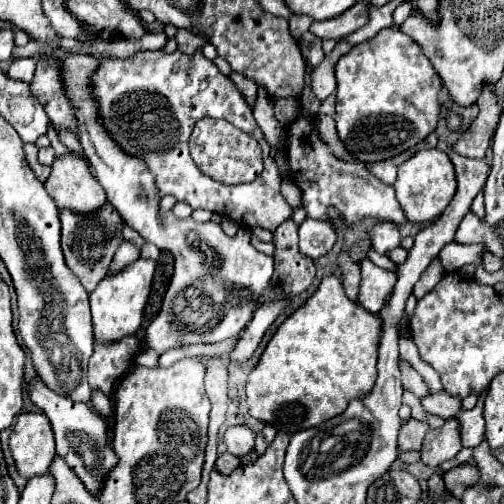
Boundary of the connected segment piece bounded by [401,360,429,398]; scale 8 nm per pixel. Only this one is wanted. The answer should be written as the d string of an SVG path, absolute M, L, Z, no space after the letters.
M401 360L401 372L403 372L403 386L407 390L411 390L419 398L429 394L429 386L425 384L425 380L413 368L409 368L409 364L405 360Z

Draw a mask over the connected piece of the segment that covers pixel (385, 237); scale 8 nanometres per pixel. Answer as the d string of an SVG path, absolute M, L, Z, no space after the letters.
M381 222L371 230L371 244L379 254L387 254L395 250L399 242L401 242L399 226L395 226L393 222Z

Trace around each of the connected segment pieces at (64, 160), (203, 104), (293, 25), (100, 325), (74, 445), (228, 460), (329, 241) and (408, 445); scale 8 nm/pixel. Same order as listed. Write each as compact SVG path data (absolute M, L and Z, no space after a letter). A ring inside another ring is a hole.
M75 154L55 158L45 190L59 210L69 208L77 214L95 214L107 202L107 196L91 174L89 164Z
M139 50L129 58L97 56L97 60L101 60L101 68L93 72L93 100L97 100L101 124L123 152L145 160L149 172L155 176L157 194L161 198L173 196L179 202L187 202L193 210L205 208L239 224L259 226L271 232L291 218L293 208L281 196L281 178L271 158L271 146L255 124L251 106L233 80L221 74L201 50L193 56L181 50L171 54L163 50ZM205 116L223 118L243 132L249 128L247 132L261 144L265 160L265 170L257 180L241 186L225 186L195 166L189 156L189 136L195 122Z
M291 14L291 16L289 16L289 30L291 30L291 34L299 40L301 34L309 30L311 22L313 22L313 20L311 20L309 16L297 16L297 14Z
M139 258L129 266L125 266L121 272L107 274L97 284L97 288L89 294L95 342L115 342L115 340L121 340L123 336L137 332L143 320L143 308L151 292L153 272L155 272L155 262Z
M39 380L33 386L29 386L29 394L31 394L33 404L37 404L43 410L43 414L51 420L51 426L55 432L55 442L57 442L57 454L83 480L85 488L91 494L95 494L101 488L105 474L117 464L117 456L113 454L113 450L109 448L109 442L107 442L107 426L105 426L103 418L89 404L73 402L67 396L59 396L55 392L51 392Z
M223 452L223 454L217 458L217 462L215 462L215 468L221 470L223 474L229 474L229 472L233 472L233 470L239 468L239 466L241 466L241 460L239 460L237 456L229 454L229 452Z
M305 218L299 226L299 248L309 258L325 256L337 242L337 232L329 220Z
M409 418L407 422L401 424L401 430L399 430L399 450L401 452L407 452L407 450L419 452L423 448L423 440L429 430L431 430L429 424Z

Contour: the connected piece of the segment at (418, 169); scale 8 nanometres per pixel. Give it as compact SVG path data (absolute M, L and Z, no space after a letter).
M437 148L419 150L415 156L411 156L407 162L401 164L393 188L397 192L397 200L399 200L401 208L405 210L409 222L415 222L415 224L433 222L441 216L441 212L447 208L447 204L451 202L451 198L457 190L455 168L445 152L441 152Z

